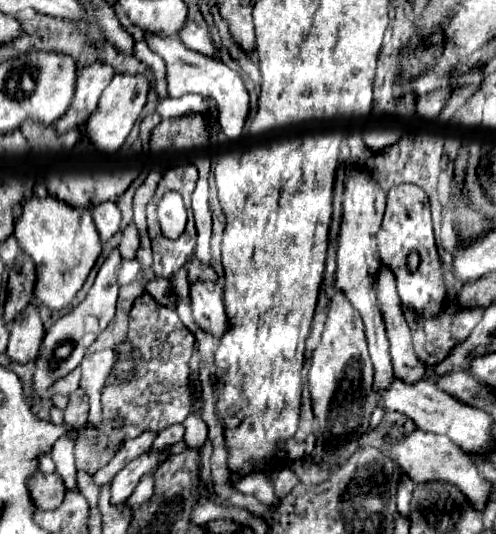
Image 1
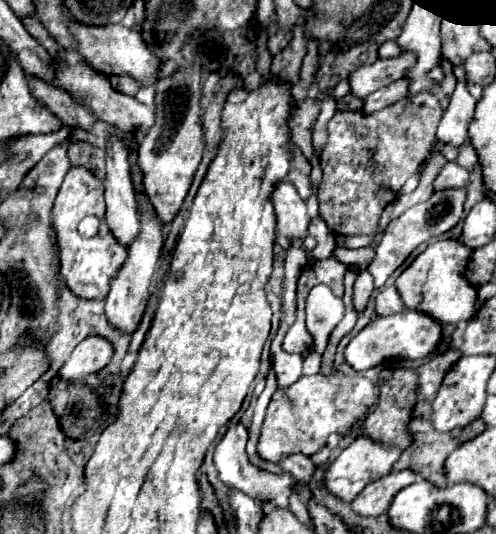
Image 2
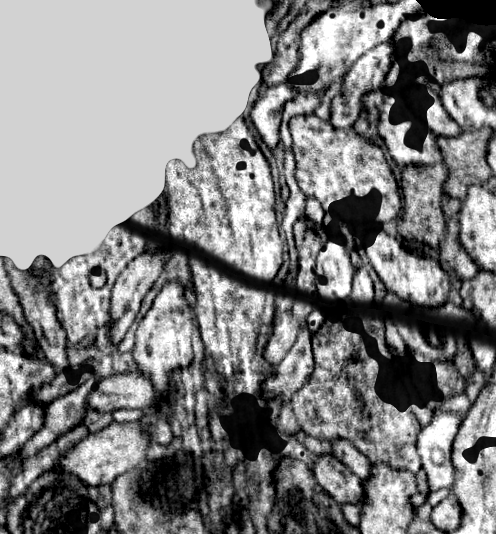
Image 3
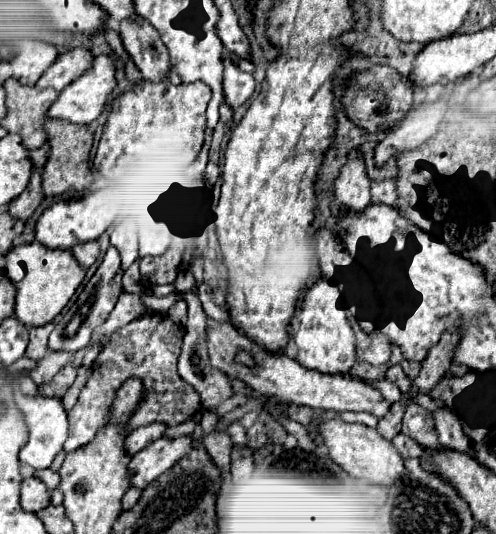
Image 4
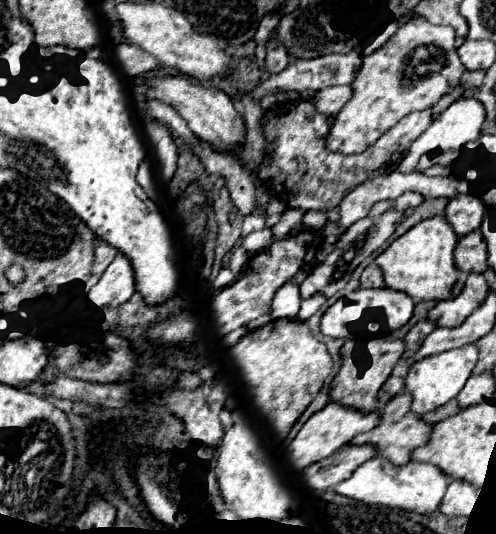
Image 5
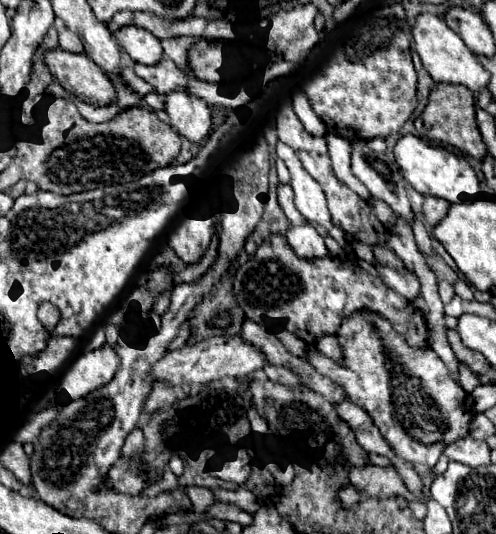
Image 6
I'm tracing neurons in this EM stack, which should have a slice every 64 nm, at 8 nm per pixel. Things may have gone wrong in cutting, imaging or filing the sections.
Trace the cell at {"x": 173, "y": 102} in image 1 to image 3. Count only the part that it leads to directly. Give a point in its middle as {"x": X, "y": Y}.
{"x": 369, "y": 73}

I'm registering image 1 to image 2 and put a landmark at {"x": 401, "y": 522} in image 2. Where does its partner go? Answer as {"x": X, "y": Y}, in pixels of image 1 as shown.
{"x": 55, "y": 70}

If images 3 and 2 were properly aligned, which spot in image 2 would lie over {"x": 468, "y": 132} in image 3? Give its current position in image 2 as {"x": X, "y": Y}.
{"x": 429, "y": 476}

